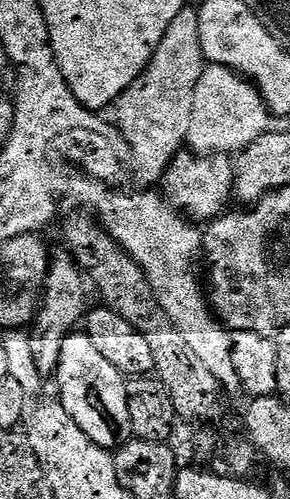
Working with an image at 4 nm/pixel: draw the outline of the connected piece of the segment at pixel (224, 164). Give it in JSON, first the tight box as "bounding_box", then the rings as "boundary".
{"bounding_box":[161,151,235,223],"boundary":[[[181,151],[168,166],[162,180],[161,191],[170,205],[190,220],[207,223],[216,220],[232,200],[235,167],[226,154],[200,155]]]}

